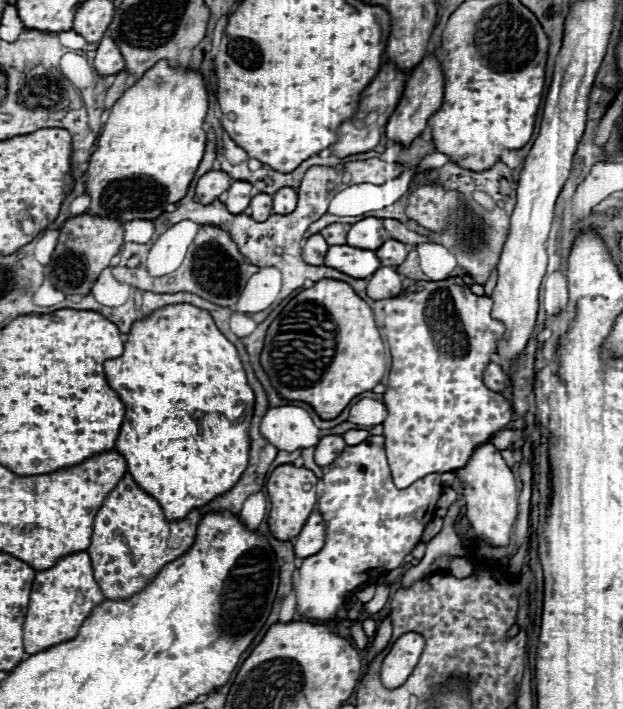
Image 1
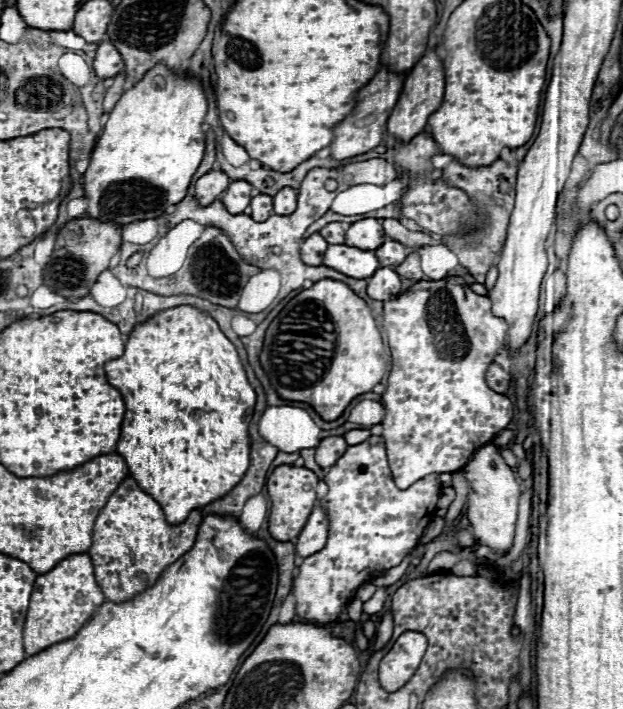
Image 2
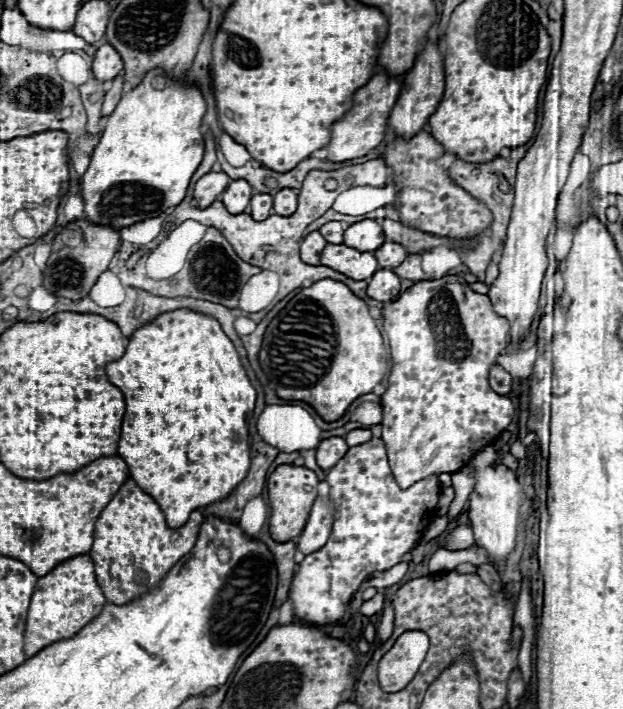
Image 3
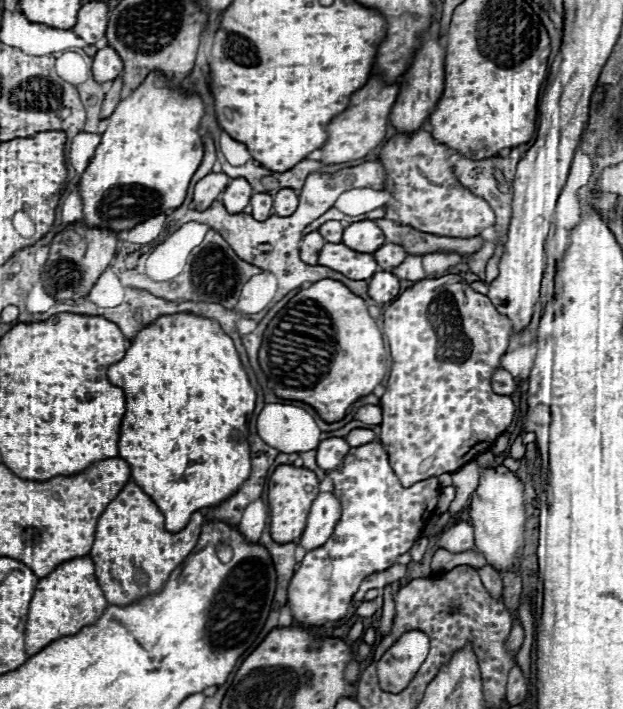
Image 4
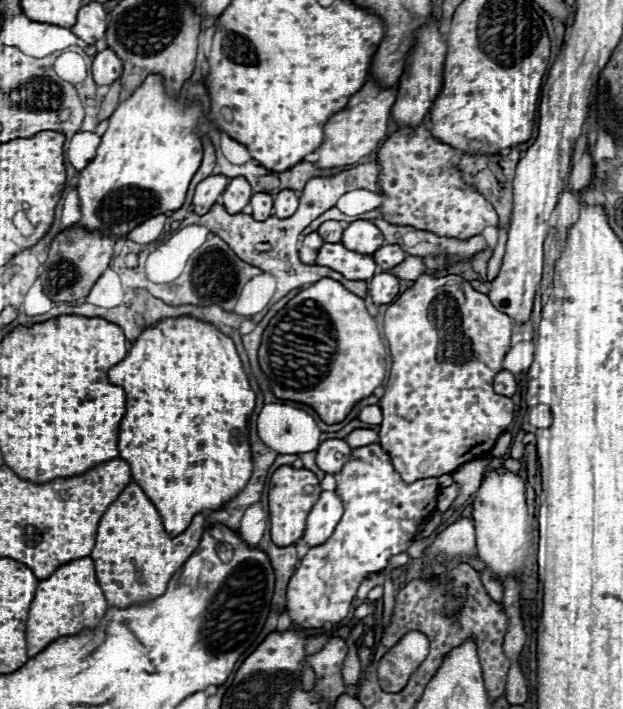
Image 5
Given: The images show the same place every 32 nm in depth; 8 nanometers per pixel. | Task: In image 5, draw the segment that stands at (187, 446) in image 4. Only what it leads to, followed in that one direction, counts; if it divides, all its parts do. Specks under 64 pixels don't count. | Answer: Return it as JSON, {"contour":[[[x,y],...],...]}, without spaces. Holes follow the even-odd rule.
{"contour":[[[188,316],[160,320],[136,338],[128,356],[108,370],[108,378],[126,392],[126,414],[118,436],[120,458],[130,464],[132,480],[156,506],[172,538],[182,534],[196,514],[222,508],[244,490],[252,474],[248,416],[254,410],[256,394],[228,336],[212,324]]]}

